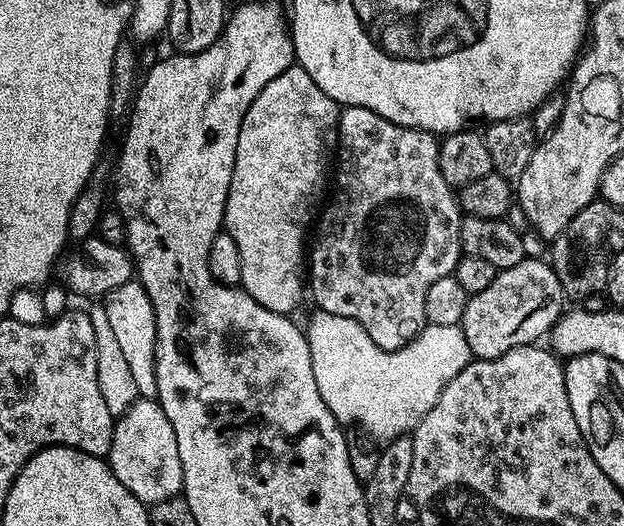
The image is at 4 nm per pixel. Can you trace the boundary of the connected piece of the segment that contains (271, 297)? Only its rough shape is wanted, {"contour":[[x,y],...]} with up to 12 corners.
{"contour":[[295,65],[242,118],[224,231],[293,316],[340,104]]}

